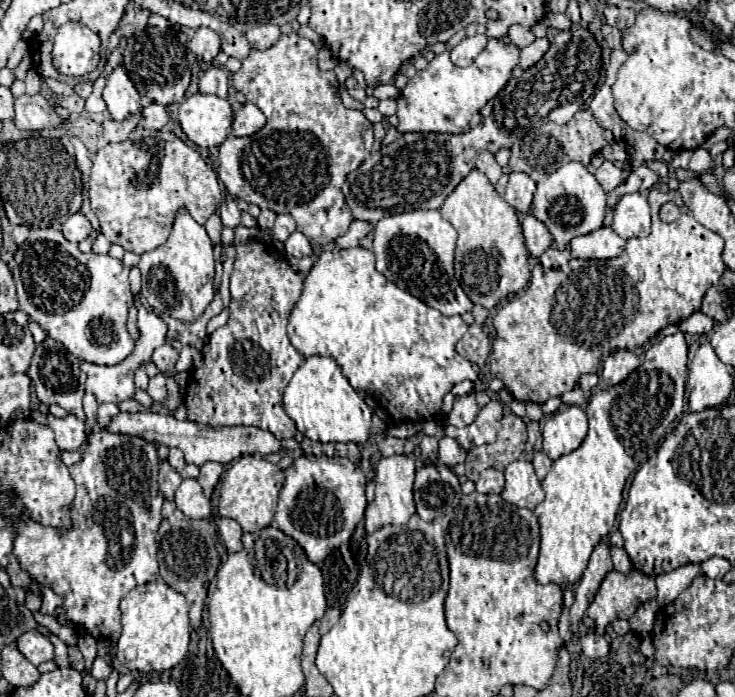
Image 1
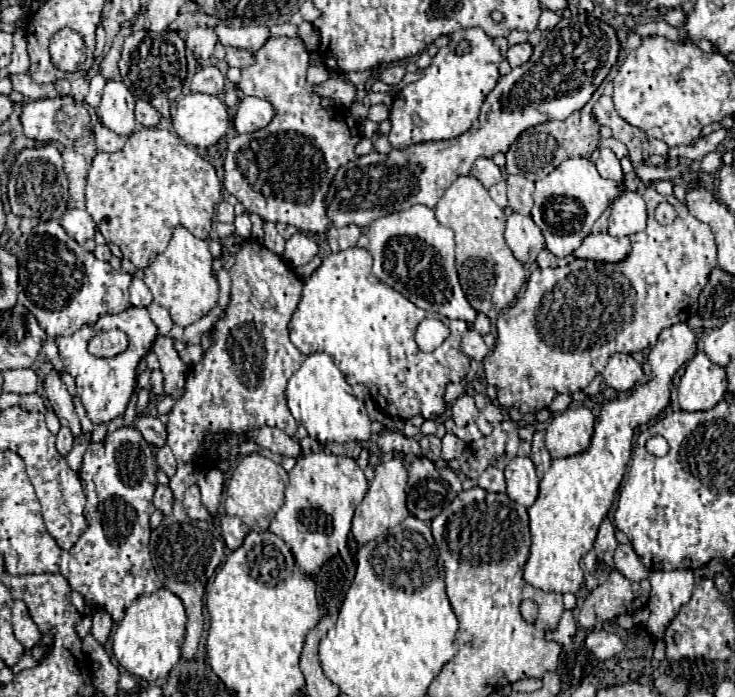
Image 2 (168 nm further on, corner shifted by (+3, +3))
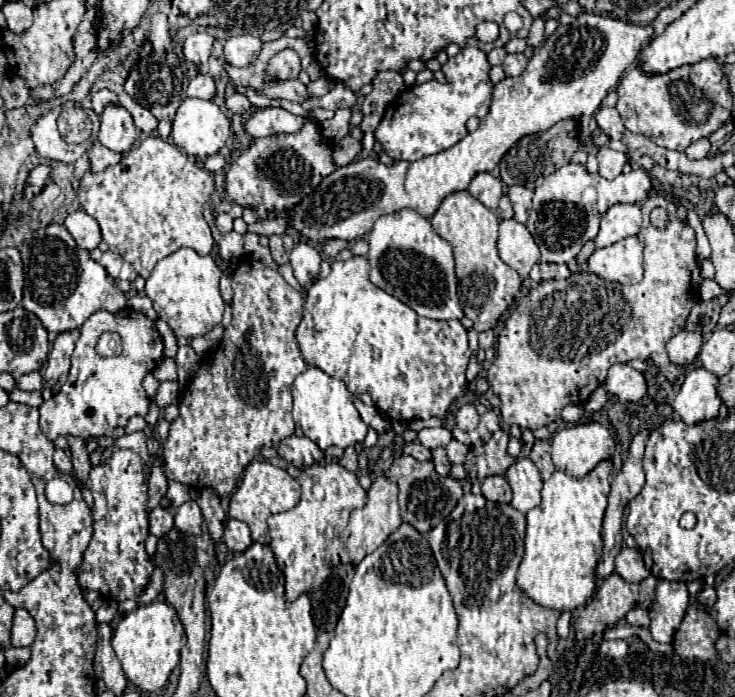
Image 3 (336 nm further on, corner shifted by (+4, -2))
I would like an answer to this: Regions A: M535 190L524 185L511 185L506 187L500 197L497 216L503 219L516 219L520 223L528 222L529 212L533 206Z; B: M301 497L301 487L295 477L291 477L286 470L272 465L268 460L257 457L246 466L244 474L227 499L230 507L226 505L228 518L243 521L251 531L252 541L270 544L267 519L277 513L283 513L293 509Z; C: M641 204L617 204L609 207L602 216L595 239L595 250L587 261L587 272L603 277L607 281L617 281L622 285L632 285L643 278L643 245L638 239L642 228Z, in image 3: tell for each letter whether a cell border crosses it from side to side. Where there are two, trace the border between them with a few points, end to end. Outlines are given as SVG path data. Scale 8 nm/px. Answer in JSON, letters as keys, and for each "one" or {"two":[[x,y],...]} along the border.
{"A":{"two":[[505,190],[512,207],[513,217]]},"B":"one","C":{"two":[[636,236],[632,235],[621,238],[606,246],[595,248]]}}

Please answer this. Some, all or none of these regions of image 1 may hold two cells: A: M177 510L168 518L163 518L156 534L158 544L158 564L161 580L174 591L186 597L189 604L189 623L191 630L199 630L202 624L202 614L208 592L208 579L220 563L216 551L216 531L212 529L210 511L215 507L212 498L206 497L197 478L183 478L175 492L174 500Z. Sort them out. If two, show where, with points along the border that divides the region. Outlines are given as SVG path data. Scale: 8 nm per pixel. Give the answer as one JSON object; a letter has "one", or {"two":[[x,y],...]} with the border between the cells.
{"A":{"two":[[177,510],[181,510],[190,518],[207,519]]}}

